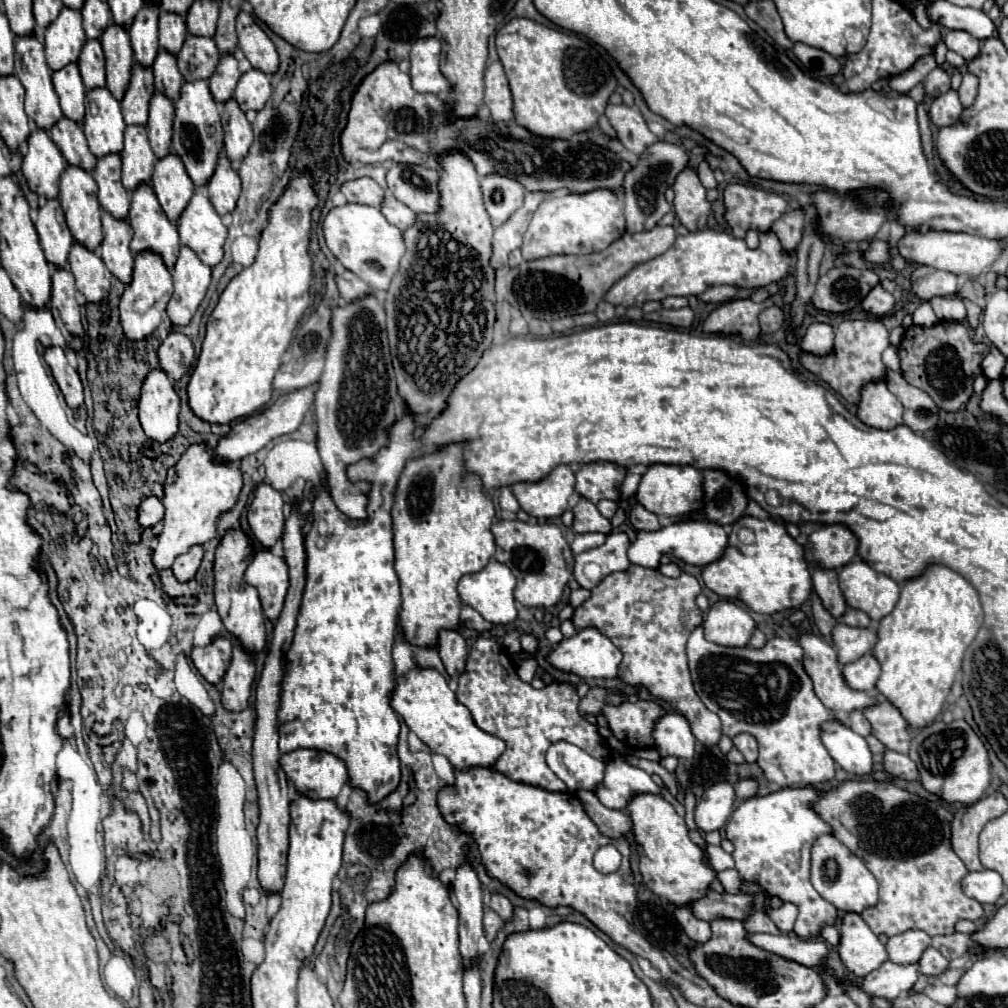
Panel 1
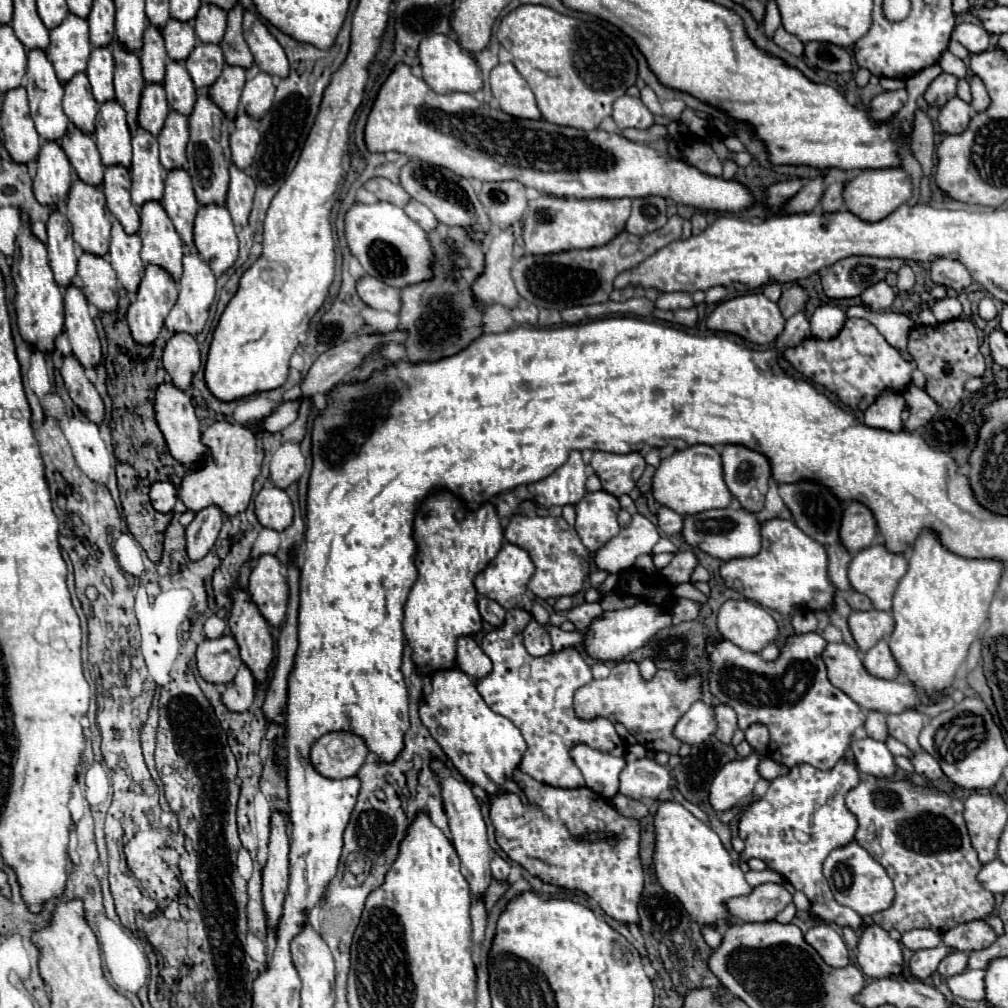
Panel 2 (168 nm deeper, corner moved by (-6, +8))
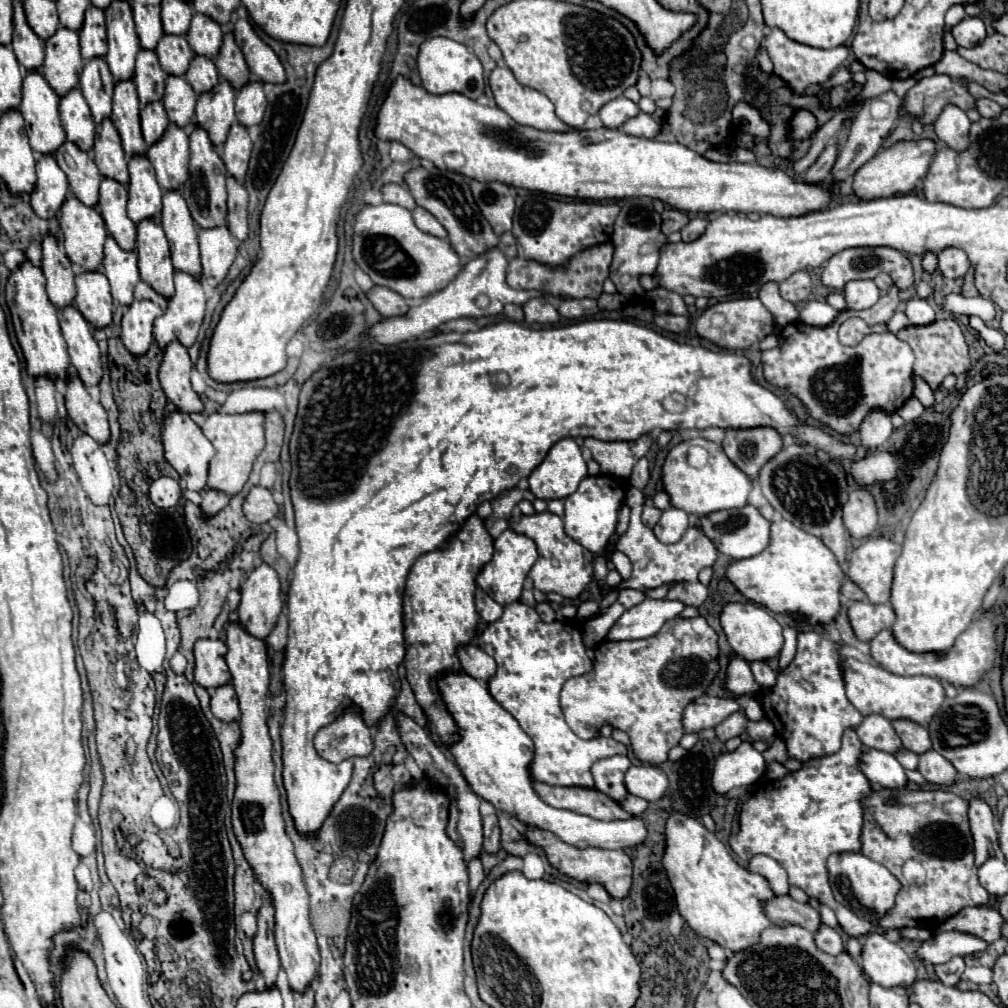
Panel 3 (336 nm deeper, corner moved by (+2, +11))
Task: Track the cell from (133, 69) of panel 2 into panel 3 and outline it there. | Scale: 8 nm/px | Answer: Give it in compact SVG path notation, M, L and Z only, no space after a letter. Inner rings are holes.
M132 80L116 84L112 106L114 106L114 110L112 110L110 120L122 138L126 158L146 156L148 144L142 138L140 114L138 114L140 104L138 104L138 96L136 96L136 86L132 84Z

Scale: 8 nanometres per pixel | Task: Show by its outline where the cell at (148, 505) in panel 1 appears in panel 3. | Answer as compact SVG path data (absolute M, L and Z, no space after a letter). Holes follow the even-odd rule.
M158 478L152 482L150 486L150 500L158 506L158 508L170 508L176 506L178 500L182 498L182 488L178 484L178 480L174 478Z

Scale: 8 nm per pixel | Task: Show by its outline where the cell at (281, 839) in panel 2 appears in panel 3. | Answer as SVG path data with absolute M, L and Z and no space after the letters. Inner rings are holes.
M268 892L262 894L262 906L258 910L258 934L254 938L254 956L258 970L266 980L266 988L274 988L280 970L280 958L274 942L274 908Z

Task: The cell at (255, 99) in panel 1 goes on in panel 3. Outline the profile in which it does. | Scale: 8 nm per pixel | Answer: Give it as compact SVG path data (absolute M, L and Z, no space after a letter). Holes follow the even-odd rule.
M248 82L242 90L238 90L236 118L244 128L260 124L264 112L266 112L266 96L262 92L260 82Z

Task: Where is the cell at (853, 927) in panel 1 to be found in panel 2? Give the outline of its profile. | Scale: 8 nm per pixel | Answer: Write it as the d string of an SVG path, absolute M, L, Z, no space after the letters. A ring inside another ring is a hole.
M872 923L862 929L860 941L858 941L858 953L856 961L864 975L882 979L892 973L902 971L902 947L898 941L894 941L888 931L884 931L880 925Z

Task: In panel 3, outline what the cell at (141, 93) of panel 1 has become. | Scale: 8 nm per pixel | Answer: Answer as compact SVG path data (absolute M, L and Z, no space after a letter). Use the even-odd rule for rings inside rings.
M146 104L140 110L140 118L142 118L142 134L148 146L152 146L154 142L158 142L164 134L164 130L168 128L168 116L162 104Z

